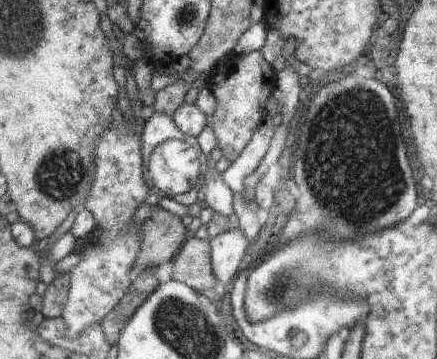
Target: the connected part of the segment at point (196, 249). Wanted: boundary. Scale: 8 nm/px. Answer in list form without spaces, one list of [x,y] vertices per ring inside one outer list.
[[[188,236],[173,262],[173,281],[185,283],[199,294],[218,305],[224,288],[217,283],[211,265],[211,247],[208,240]]]

